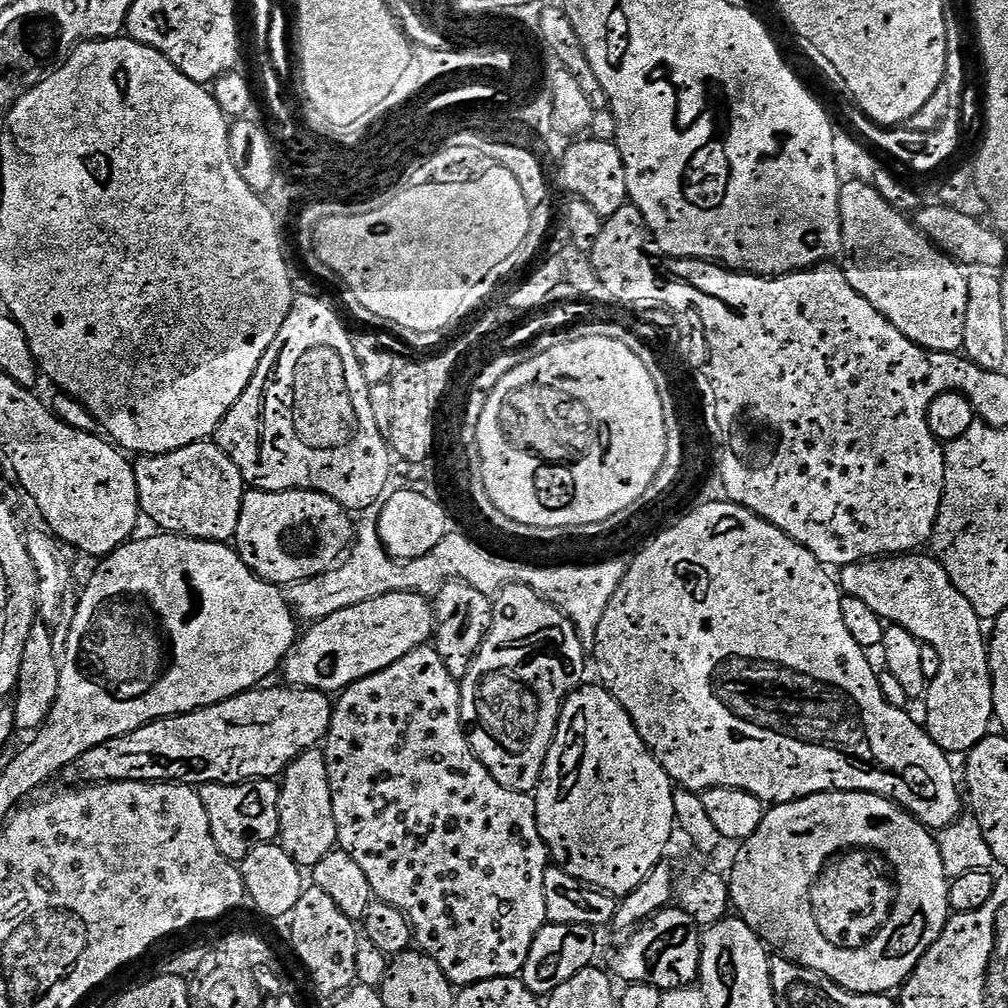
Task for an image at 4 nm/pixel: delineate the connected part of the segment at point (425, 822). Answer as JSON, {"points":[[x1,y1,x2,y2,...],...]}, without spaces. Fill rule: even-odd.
{"points":[[416,648,406,654,406,658,386,666,386,670,370,674,339,693,332,713,332,725,326,737,327,744,328,748,323,749,323,754,330,782,330,798,334,806,338,848,339,851,350,854,350,858,354,858,358,866,362,866,362,874,366,874,370,882,373,897,394,906,407,916,419,951,438,962,442,974,446,974,452,985,467,986,499,976,519,977,524,971,524,963,530,954,530,946,534,946,538,930,549,923,544,879,546,870,550,867,550,853,538,830,535,799,527,792,515,792,502,786,472,751,464,720,460,716,460,685,443,664,436,648]]}

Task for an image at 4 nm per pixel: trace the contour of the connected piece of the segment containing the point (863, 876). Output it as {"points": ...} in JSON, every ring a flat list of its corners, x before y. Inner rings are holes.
{"points":[[819,792,789,804,769,807,755,836,741,843,739,848,740,853,736,856,736,865,732,868,732,876,730,875,730,900,735,911,736,908,740,911,737,912,739,919,745,920,748,925,755,928,773,949,776,947,780,951,777,953,783,954,801,968,821,972,848,992,857,992,863,996,895,993,911,976,920,959,928,953,929,946,936,943,936,939,943,934,944,927,950,919,950,877,944,869,937,837,911,812,904,811,900,805,884,796,876,796,872,792]]}

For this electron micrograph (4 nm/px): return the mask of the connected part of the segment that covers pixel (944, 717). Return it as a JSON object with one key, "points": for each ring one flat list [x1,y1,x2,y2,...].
{"points":[[918,552,897,556,870,558,854,564,845,565,838,574,841,591,847,596,862,599,880,618,893,625,909,629,921,644,934,646,942,658,942,666,938,670,938,678,934,678,923,697,923,723,929,738,943,748,945,752,955,753,955,748,971,750,975,744,982,742,989,735,991,724,994,724,992,711,992,671,988,665,988,645,983,620,974,610,970,602,958,591,946,574,946,570,935,557]]}

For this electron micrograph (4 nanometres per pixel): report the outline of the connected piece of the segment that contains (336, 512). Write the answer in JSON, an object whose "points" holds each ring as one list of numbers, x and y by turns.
{"points":[[248,490,238,518,234,547,249,570,273,586,310,581,335,568,349,551,354,520,348,516,351,516,349,509,321,492]]}

